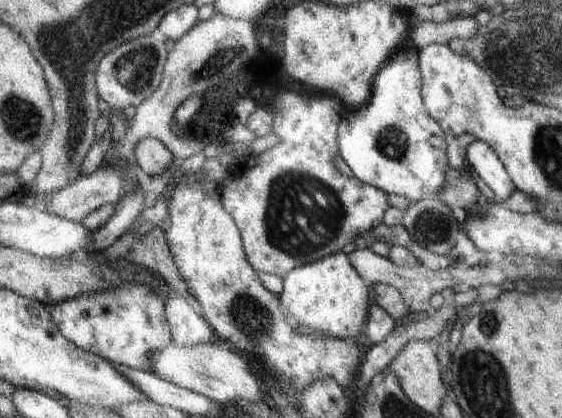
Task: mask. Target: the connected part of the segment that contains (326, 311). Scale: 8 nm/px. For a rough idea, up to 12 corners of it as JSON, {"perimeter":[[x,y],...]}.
{"perimeter":[[344,251],[284,279],[302,327],[366,345],[370,287]]}

